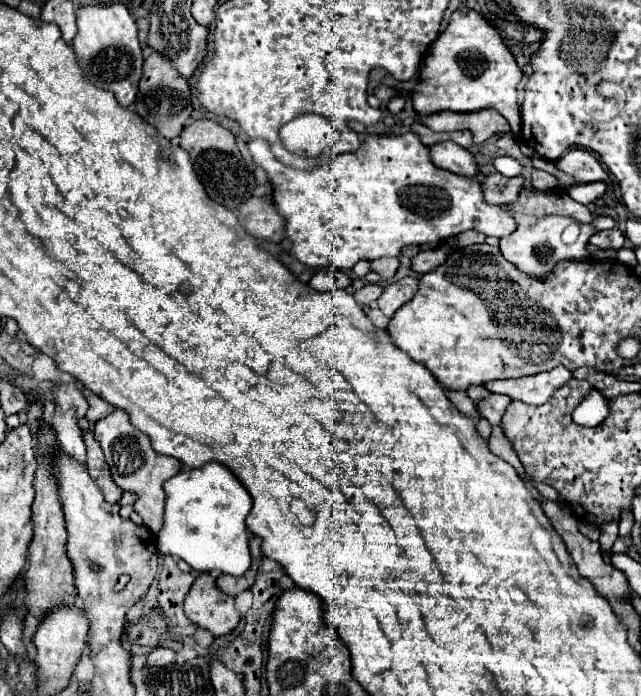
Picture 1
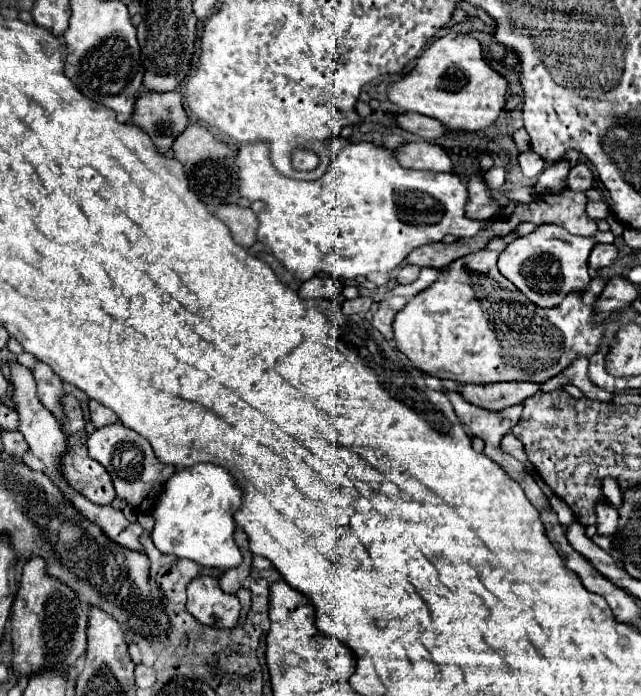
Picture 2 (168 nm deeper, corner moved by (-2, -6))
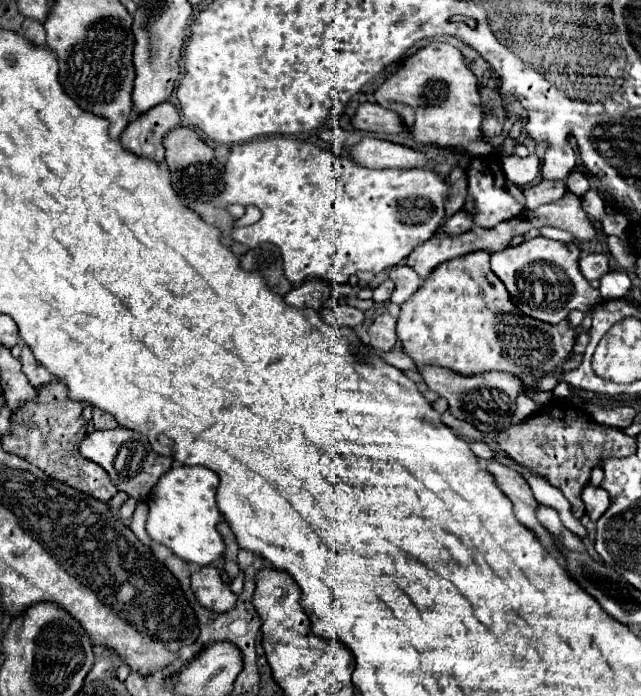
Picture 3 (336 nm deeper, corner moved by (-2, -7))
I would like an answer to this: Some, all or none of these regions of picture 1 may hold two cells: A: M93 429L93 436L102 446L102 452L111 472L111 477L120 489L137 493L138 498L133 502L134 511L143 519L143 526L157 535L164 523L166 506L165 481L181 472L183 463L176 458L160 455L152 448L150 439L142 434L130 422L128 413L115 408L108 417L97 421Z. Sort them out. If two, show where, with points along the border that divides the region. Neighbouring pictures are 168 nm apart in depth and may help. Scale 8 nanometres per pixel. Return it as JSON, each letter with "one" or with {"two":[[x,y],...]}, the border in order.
{"A":"one"}

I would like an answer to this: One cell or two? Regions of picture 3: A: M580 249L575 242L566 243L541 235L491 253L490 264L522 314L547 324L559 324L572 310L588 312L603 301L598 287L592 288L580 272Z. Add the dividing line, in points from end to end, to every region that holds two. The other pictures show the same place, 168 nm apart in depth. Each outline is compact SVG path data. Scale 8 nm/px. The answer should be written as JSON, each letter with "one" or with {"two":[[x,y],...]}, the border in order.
{"A":"one"}

